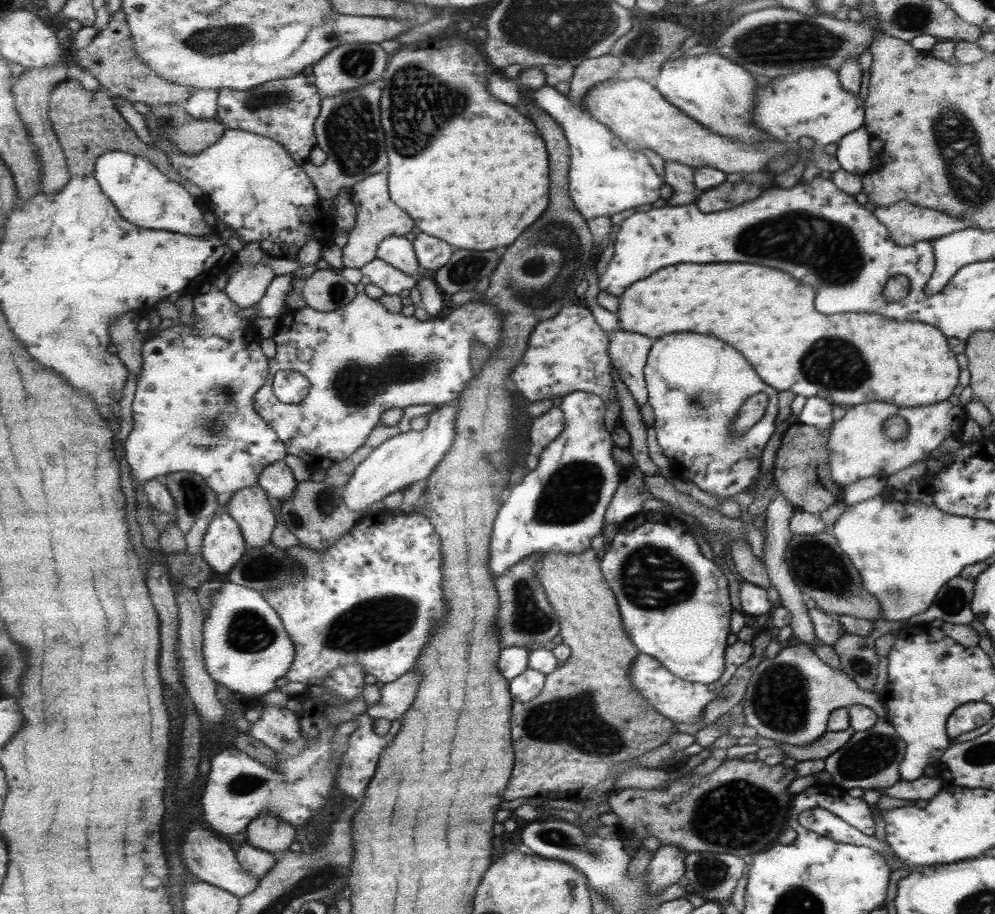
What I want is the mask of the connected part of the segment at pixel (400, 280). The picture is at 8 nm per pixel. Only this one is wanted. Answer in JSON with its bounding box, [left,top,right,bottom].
[361,257,419,294]

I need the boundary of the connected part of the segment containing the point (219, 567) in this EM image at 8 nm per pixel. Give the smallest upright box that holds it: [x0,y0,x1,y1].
[202,511,249,574]

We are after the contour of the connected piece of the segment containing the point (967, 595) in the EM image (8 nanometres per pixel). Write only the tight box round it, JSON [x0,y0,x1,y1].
[907,576,974,625]

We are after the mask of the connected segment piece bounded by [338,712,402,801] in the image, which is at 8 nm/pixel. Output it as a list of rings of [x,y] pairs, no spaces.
[[[367,712],[355,718],[358,722],[358,729],[352,734],[352,738],[344,751],[342,769],[340,769],[339,788],[346,795],[353,797],[356,801],[365,799],[366,791],[370,788],[373,777],[376,777],[376,768],[382,759],[382,753],[388,748],[388,744],[396,738],[396,734],[402,730],[402,722],[396,720],[392,722],[391,729],[384,736],[376,732],[376,719]]]

